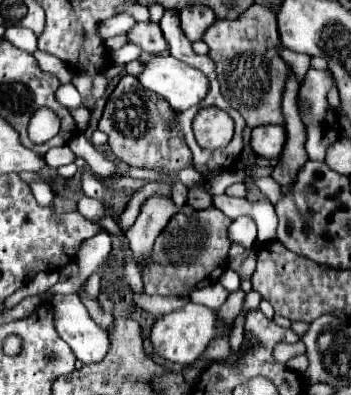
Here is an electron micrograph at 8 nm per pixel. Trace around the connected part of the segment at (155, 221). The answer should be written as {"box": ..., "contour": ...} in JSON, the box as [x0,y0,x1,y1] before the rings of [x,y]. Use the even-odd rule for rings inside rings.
{"box":[127,196,179,268],"contour":[[[149,196],[143,206],[141,212],[137,216],[137,222],[133,224],[133,228],[127,234],[131,248],[137,256],[137,264],[139,268],[143,268],[145,258],[149,256],[151,248],[153,248],[153,240],[159,236],[159,232],[167,226],[167,222],[171,220],[171,216],[177,212],[179,208],[175,206],[171,196]]]}

